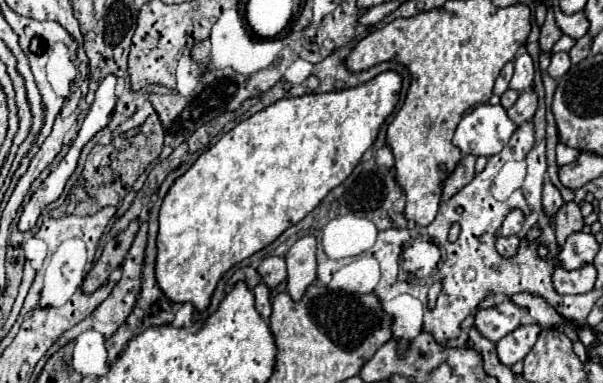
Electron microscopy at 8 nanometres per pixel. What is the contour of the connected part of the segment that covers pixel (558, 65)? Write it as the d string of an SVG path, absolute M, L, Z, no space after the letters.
M558 52L558 54L552 54L552 62L550 62L550 68L548 68L548 74L552 78L562 78L570 68L570 56L568 52Z

